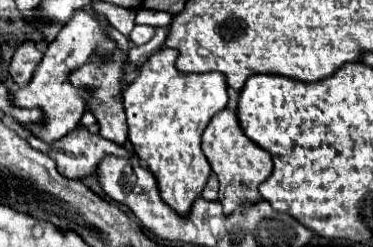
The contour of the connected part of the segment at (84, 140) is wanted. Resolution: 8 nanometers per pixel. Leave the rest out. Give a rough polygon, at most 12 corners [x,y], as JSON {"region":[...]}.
{"region":[[83,126],[53,144],[35,136],[31,148],[49,154],[59,174],[95,174],[107,154],[133,156]]}

